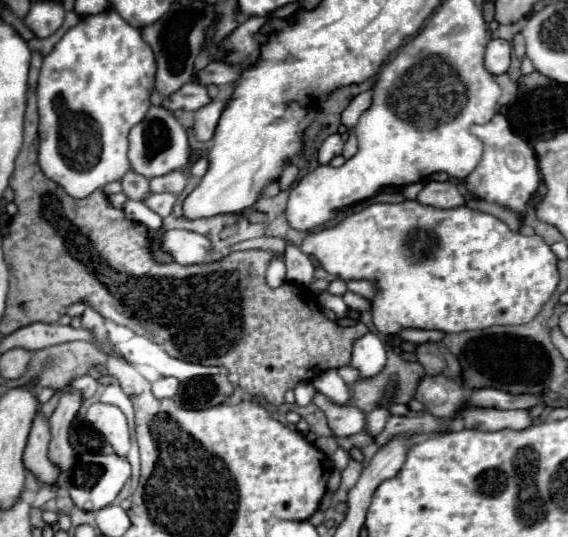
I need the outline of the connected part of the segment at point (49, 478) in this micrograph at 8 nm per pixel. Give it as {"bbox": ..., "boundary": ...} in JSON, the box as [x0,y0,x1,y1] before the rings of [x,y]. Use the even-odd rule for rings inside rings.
{"bbox":[24,410,58,484],"boundary":[[[38,410],[24,448],[24,466],[30,472],[34,472],[42,484],[54,484],[58,478],[58,468],[48,458],[48,442],[50,442],[50,426],[44,414]]]}

